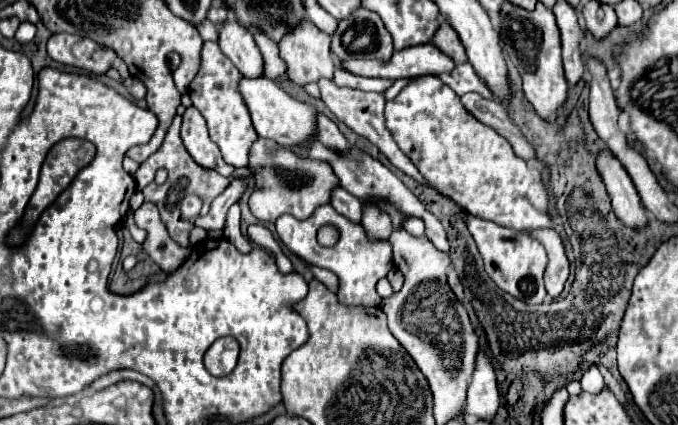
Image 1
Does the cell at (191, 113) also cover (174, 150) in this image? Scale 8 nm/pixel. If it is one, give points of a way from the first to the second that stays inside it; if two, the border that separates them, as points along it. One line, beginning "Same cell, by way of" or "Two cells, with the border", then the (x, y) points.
Two cells, with the border (181, 116), (180, 137), (186, 151), (190, 152), (192, 159), (198, 165), (203, 165), (206, 169), (213, 169), (220, 175), (229, 178)

